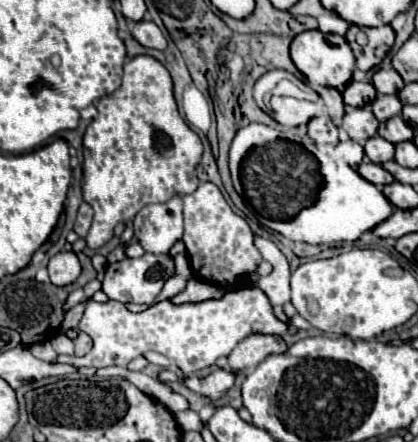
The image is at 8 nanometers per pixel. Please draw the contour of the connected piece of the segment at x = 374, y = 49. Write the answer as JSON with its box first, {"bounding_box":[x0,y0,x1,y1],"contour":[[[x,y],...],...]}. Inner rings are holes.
{"bounding_box":[346,26,394,72],"contour":[[[350,26],[348,32],[346,32],[346,40],[356,56],[356,66],[362,70],[362,72],[368,72],[370,68],[378,66],[384,56],[388,54],[388,50],[392,48],[394,44],[394,30],[390,26],[380,26],[380,28],[362,28],[362,26]],[[362,32],[366,34],[368,42],[364,46],[360,46],[356,42],[356,34]]]}

